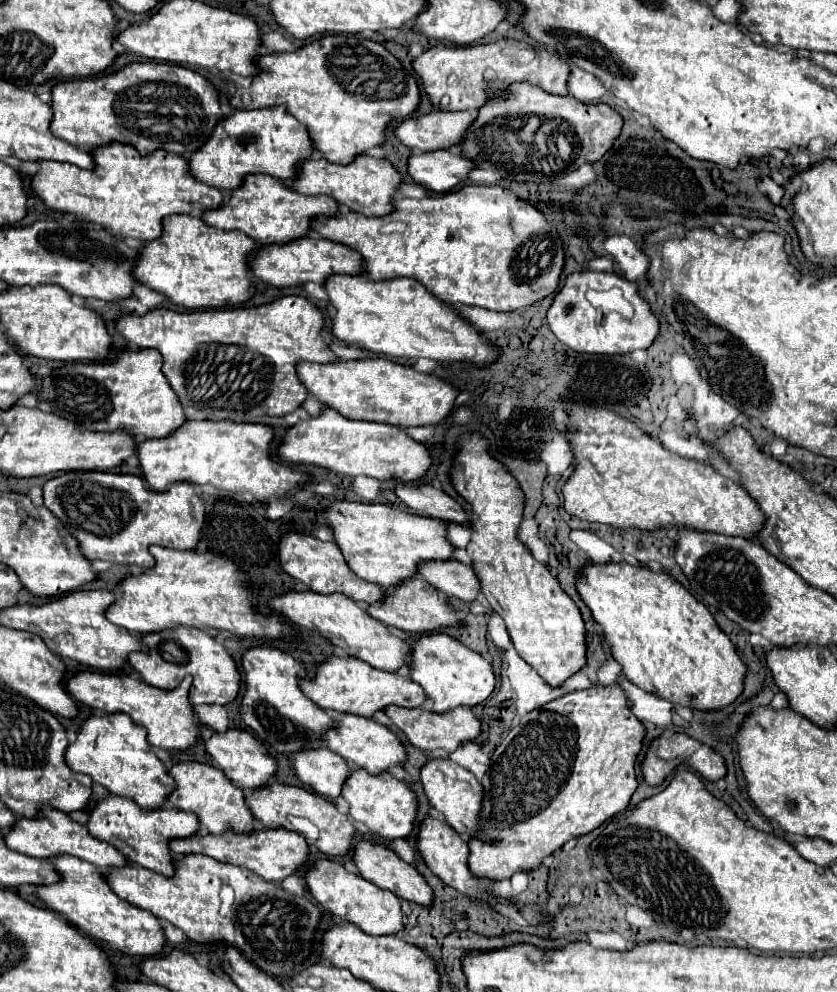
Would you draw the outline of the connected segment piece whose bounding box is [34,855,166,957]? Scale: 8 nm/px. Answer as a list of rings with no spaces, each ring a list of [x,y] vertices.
[[[72,855],[52,857],[50,863],[58,871],[60,881],[54,885],[36,885],[34,887],[36,897],[44,907],[52,909],[54,913],[60,913],[84,935],[88,935],[96,941],[110,943],[126,955],[152,957],[162,951],[166,937],[164,937],[164,931],[162,931],[158,919],[152,913],[116,897],[116,893],[112,893],[112,889],[108,889],[108,883],[104,881],[104,877],[100,877],[100,871],[94,865],[88,865],[86,861],[80,861]]]

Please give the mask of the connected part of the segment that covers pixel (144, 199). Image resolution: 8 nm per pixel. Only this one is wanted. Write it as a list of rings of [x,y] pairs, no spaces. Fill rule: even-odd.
[[[112,141],[90,151],[94,169],[80,169],[60,161],[36,161],[40,171],[32,175],[30,187],[46,207],[70,213],[76,219],[88,219],[102,227],[112,227],[114,235],[150,241],[160,235],[162,219],[172,213],[202,215],[206,209],[216,209],[224,203],[224,195],[216,187],[194,181],[188,175],[188,165],[182,155],[156,149],[140,155],[132,145]]]

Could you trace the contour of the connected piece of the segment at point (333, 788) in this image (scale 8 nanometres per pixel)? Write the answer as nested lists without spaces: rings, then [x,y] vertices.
[[[326,747],[296,751],[290,755],[294,775],[314,793],[334,799],[340,795],[342,783],[350,773],[346,761]]]

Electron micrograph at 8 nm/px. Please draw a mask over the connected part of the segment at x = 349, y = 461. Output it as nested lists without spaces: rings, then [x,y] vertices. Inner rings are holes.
[[[322,407],[320,415],[300,419],[294,427],[288,427],[284,441],[278,447],[278,457],[286,463],[316,465],[352,477],[368,475],[380,481],[390,477],[414,481],[420,479],[430,467],[430,455],[426,447],[410,439],[398,427],[376,421],[352,421],[330,407]]]

